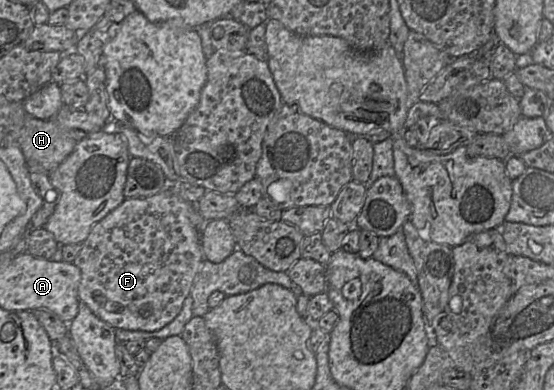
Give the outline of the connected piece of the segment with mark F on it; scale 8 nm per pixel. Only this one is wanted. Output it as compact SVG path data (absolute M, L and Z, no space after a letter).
M167 186L161 192L150 197L125 198L117 208L91 228L88 237L82 243L79 254L73 261L81 271L81 279L78 288L79 300L84 302L97 317L114 329L157 331L173 321L180 313L184 300L190 294L196 274L201 267L201 263L205 260L201 246L200 231L196 227L196 211L197 204L184 200L175 193L170 186Z

